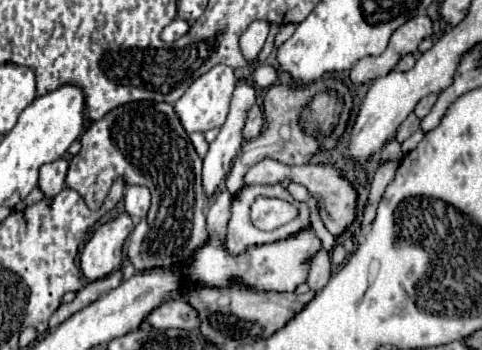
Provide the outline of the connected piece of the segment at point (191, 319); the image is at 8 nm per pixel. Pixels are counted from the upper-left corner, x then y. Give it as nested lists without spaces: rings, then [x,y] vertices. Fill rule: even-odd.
[[[168,299],[162,305],[158,305],[156,309],[152,309],[146,317],[146,323],[152,329],[198,329],[198,319],[196,319],[196,311],[192,311],[192,307],[188,307],[188,303],[184,303],[184,299]]]

